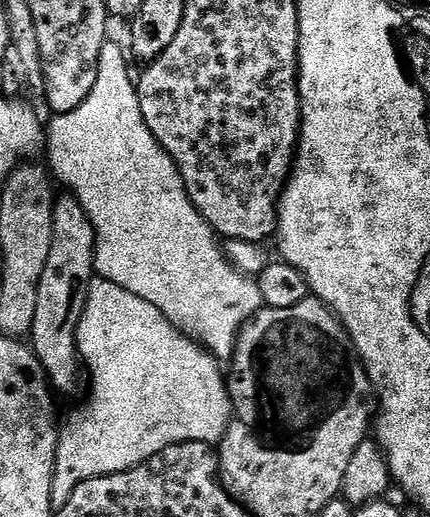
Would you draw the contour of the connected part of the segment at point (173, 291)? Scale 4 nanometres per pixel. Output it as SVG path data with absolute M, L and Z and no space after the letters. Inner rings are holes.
M114 39L107 40L106 46L100 51L100 67L96 75L96 83L92 86L92 91L88 91L88 99L84 99L84 103L80 103L80 107L76 107L72 111L60 113L49 118L51 120L50 125L48 121L44 129L44 154L46 153L47 157L45 160L48 162L51 174L59 182L62 180L70 188L67 190L78 200L80 207L84 207L86 214L90 216L90 222L94 228L95 274L101 280L111 281L120 287L124 287L124 291L132 291L132 295L140 295L140 299L144 299L144 303L152 303L152 307L156 307L156 311L163 313L174 326L181 329L184 336L189 337L192 341L197 341L211 357L222 363L229 362L233 358L234 348L238 342L238 334L241 333L243 325L259 309L263 308L264 302L260 295L260 287L253 276L240 272L226 258L226 250L218 234L203 219L200 211L196 211L196 207L184 187L184 179L180 175L178 164L168 155L168 151L164 151L164 147L160 147L160 143L154 138L152 131L148 131L148 123L144 123L144 115L140 111L138 86L135 78L133 76L130 78L131 62L128 60L127 50L123 46L122 49L114 42Z

